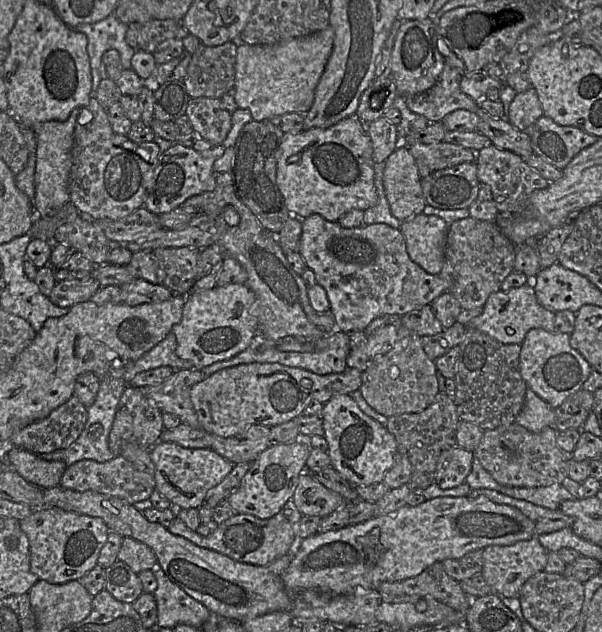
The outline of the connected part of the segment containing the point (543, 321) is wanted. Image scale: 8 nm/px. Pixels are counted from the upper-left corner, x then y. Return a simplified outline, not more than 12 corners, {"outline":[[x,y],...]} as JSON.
{"outline":[[531,281],[492,293],[465,326],[503,344],[528,331],[552,332],[556,312],[538,302]]}

